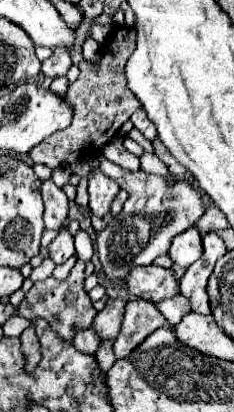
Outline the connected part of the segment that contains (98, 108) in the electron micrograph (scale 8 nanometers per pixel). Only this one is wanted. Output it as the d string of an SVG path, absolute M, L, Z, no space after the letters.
M116 28L110 40L102 48L102 58L98 68L88 62L80 62L80 76L74 84L68 86L66 100L74 106L72 124L52 136L48 136L40 146L34 146L30 158L34 162L46 164L50 168L58 168L62 164L74 164L80 160L94 158L122 128L122 124L130 118L132 112L140 108L138 98L126 86L124 66L136 48L136 32L134 28Z

